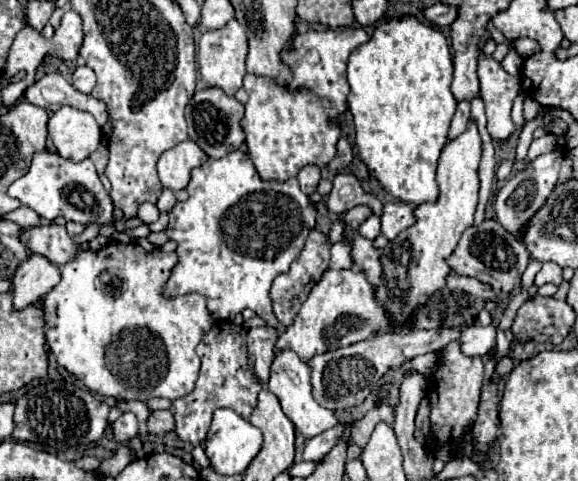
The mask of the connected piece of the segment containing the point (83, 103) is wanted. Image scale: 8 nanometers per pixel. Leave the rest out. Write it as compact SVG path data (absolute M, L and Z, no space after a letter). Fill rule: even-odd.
M61 72L43 74L35 84L31 84L23 92L23 96L27 102L37 104L37 106L51 110L51 112L57 112L61 106L69 104L79 110L91 112L93 118L97 120L97 124L107 124L107 120L109 120L107 104L89 96L89 94L77 92L73 88L73 84Z

